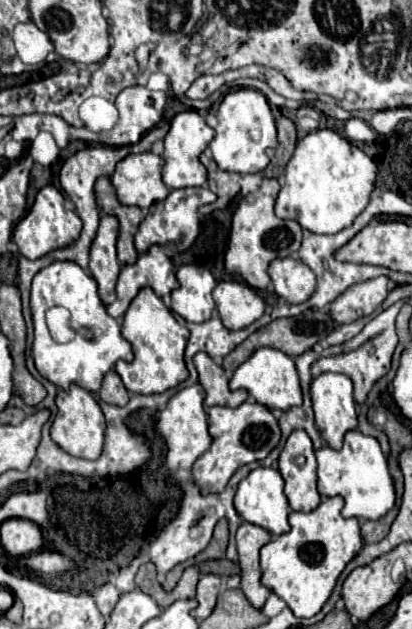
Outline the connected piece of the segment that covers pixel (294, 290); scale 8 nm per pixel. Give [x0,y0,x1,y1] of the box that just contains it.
[269,258,315,304]

